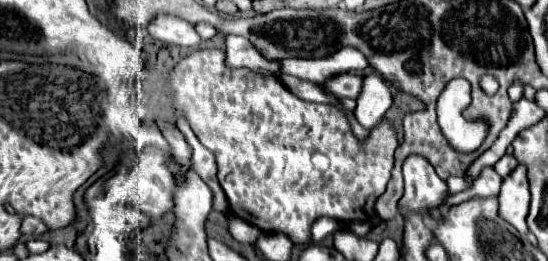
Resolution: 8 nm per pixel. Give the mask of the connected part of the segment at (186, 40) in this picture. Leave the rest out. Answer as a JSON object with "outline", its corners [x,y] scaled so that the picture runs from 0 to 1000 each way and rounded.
{"outline":[[[285,61],[276,80],[272,111],[276,138],[297,169],[349,184],[370,161],[370,146],[359,130],[359,115],[349,92],[323,61]]]}

